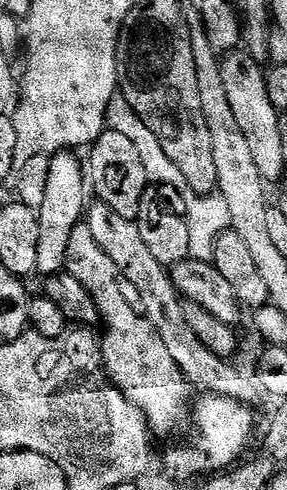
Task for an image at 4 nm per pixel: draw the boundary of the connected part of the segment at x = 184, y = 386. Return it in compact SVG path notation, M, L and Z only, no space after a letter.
M79 223L72 231L65 272L84 283L88 295L98 308L101 328L106 328L100 333L106 376L146 417L151 434L168 436L184 421L184 409L189 408L192 386L180 367L176 367L172 355L168 355L168 347L156 339L145 317L133 304L130 306L126 302L127 290L120 280L116 263L112 263L112 259L100 251L96 239L92 239L92 231L88 231L85 223Z

